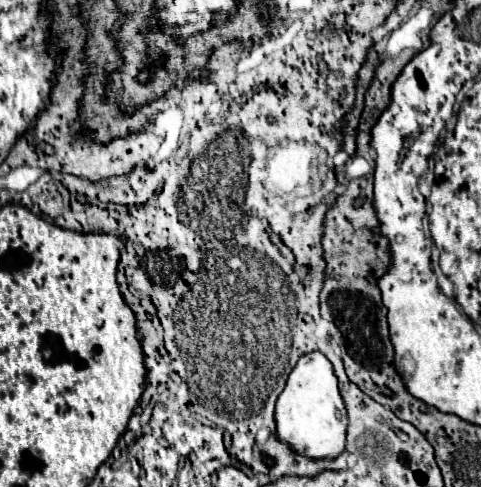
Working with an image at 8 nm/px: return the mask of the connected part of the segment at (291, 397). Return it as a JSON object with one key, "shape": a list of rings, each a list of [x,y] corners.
{"shape":[[[324,353],[302,355],[288,375],[286,387],[276,401],[276,437],[290,443],[306,457],[338,457],[346,443],[346,407],[338,391],[338,379]]]}

